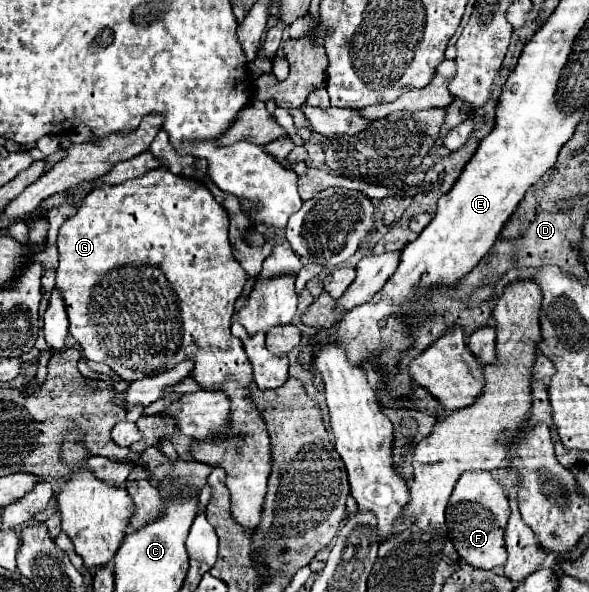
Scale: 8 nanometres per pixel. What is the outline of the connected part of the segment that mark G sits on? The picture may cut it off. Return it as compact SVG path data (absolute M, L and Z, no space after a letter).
M166 167L152 169L120 185L100 185L90 191L78 213L60 227L60 261L54 287L66 305L70 335L80 343L86 359L106 363L120 379L136 381L140 377L154 377L192 357L192 377L204 389L228 389L232 397L232 441L194 443L192 455L200 463L226 469L226 485L232 495L232 517L246 529L254 529L260 521L270 475L270 453L264 421L260 421L256 409L248 405L252 367L242 341L230 333L234 305L244 291L248 275L232 255L228 223L226 209L212 197L202 181L174 175Z

